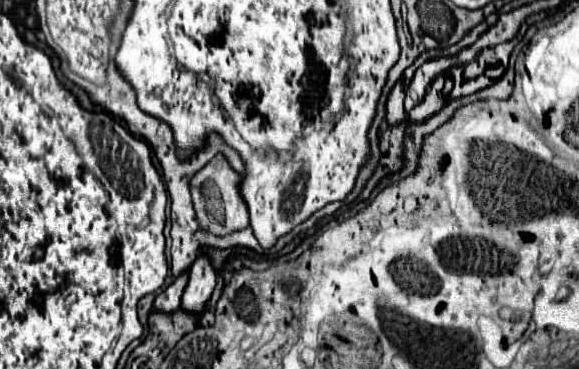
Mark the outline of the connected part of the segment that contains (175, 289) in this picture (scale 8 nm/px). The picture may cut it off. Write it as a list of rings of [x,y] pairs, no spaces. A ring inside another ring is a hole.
[[[188,273],[180,275],[178,279],[174,279],[174,283],[164,293],[160,293],[158,299],[154,299],[154,311],[168,313],[168,315],[174,313],[180,307],[180,297],[182,297],[186,281],[188,281]]]

